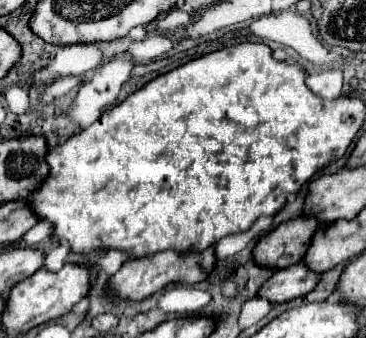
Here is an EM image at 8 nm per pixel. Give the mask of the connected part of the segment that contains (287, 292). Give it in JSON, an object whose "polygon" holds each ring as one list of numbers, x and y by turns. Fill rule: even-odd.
{"polygon":[[296,263,274,271,272,277,258,289,258,297,268,299,270,303,286,303,312,291,318,283,318,277,320,275,310,271,304,263]]}

